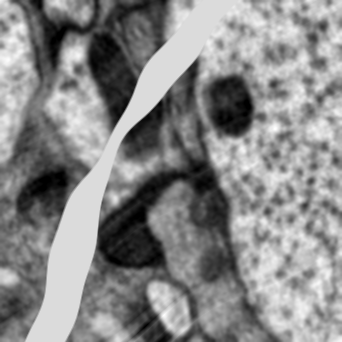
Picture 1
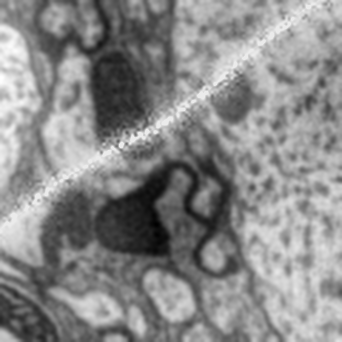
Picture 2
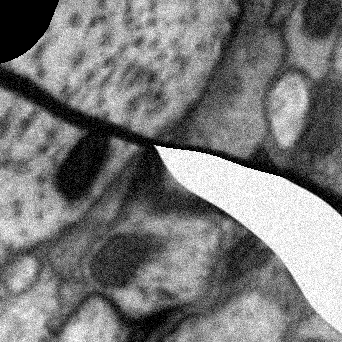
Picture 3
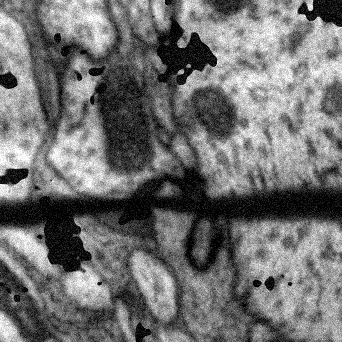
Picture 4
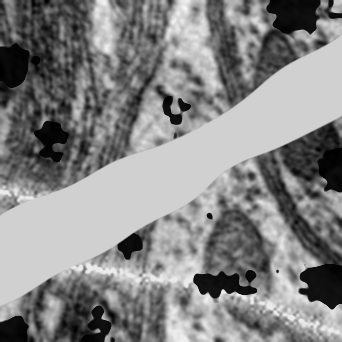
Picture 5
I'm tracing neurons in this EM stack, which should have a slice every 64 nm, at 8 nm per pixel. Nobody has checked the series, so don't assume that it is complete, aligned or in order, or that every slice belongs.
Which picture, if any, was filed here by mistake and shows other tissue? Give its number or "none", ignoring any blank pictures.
5

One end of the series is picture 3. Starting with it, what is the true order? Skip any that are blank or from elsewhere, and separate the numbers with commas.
3, 1, 4, 2

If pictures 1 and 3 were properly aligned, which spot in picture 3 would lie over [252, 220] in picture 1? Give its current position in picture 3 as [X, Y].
[168, 87]

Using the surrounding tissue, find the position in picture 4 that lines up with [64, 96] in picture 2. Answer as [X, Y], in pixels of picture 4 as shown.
[67, 117]

